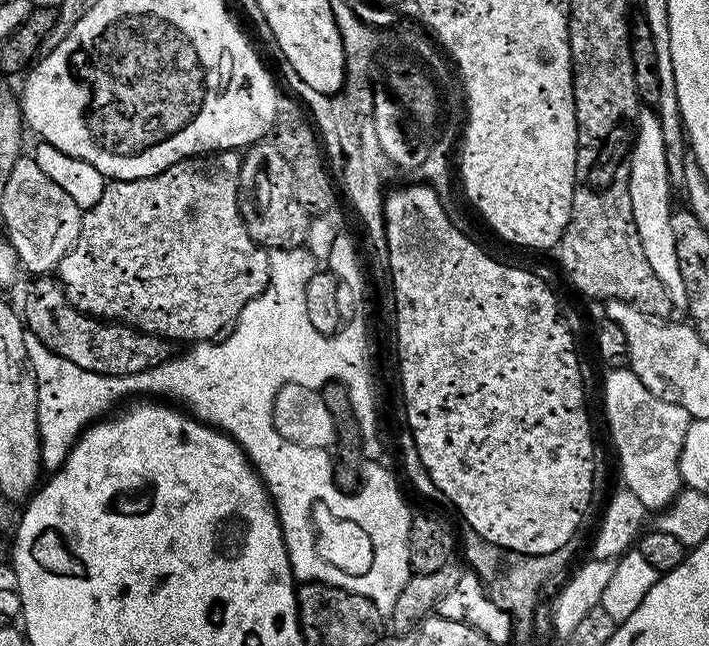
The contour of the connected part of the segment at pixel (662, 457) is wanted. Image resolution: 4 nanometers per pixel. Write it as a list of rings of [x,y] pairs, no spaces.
[[[614,368],[604,380],[604,412],[612,431],[612,444],[620,459],[623,487],[638,496],[648,510],[663,510],[680,495],[680,451],[689,414],[675,400],[655,397],[632,373],[631,368]]]

